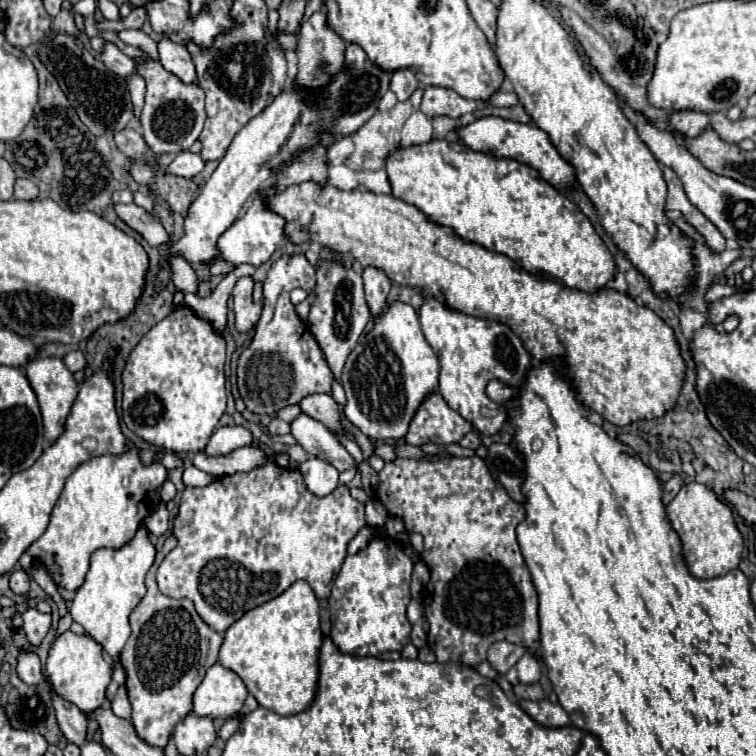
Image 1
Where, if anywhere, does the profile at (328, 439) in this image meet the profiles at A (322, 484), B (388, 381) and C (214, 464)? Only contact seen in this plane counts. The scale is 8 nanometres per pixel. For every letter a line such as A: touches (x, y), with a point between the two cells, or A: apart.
A: touches (326, 461)
B: apart
C: apart

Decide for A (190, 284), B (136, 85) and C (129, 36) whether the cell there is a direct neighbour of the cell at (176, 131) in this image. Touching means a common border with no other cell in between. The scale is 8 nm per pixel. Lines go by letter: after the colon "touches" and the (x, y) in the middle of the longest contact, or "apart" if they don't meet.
A: apart
B: touches (145, 94)
C: touches (151, 56)

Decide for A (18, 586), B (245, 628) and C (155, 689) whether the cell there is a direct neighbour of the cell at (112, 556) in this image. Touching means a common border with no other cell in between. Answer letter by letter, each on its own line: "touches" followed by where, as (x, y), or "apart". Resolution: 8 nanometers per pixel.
A: apart
B: apart
C: touches (137, 604)

